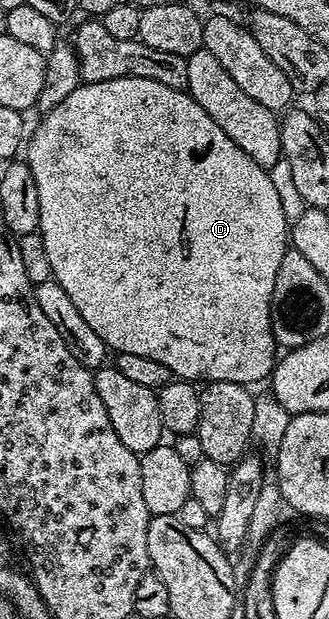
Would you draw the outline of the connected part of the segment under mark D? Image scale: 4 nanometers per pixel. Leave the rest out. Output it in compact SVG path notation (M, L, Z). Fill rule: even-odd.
M118 77L97 83L81 82L80 86L74 89L74 93L70 93L70 97L62 101L62 105L47 112L41 119L44 120L37 125L33 135L31 132L26 143L26 155L28 151L26 162L30 173L34 173L34 185L38 185L38 217L40 218L38 233L46 245L46 257L50 257L52 278L58 285L62 285L62 289L66 289L70 301L74 301L74 306L78 308L78 313L82 313L82 318L90 325L90 329L94 329L94 333L98 333L98 337L102 337L102 341L113 352L138 353L138 357L151 357L153 361L162 361L162 365L166 365L166 369L170 369L177 379L209 383L234 381L245 385L253 385L252 383L258 382L259 379L267 380L274 366L272 354L278 351L276 338L272 335L274 277L278 277L278 265L282 265L282 257L290 247L290 224L282 213L282 201L278 201L278 192L274 190L271 174L254 161L250 161L250 157L246 157L246 153L242 153L242 149L238 149L238 145L234 145L234 141L230 141L230 137L226 137L226 133L222 133L218 125L214 125L214 120L206 113L206 109L202 109L202 105L198 105L198 101L194 101L187 90L170 89L170 85L158 85L158 81L150 81L146 77Z

